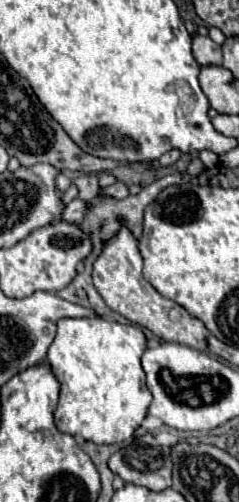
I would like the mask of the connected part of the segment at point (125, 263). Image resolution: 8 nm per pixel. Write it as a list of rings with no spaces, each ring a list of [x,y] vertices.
[[[122,227],[120,233],[112,241],[108,241],[102,255],[94,263],[92,277],[94,277],[94,285],[96,285],[98,293],[102,295],[102,299],[106,301],[106,305],[110,309],[118,311],[120,315],[124,315],[132,323],[150,329],[158,339],[172,341],[172,343],[182,343],[182,345],[188,345],[196,351],[208,351],[206,339],[208,339],[210,331],[206,329],[206,325],[200,319],[192,317],[178,303],[174,303],[170,299],[164,299],[142,277],[142,257],[138,253],[138,241],[132,237],[132,233],[126,227]]]

